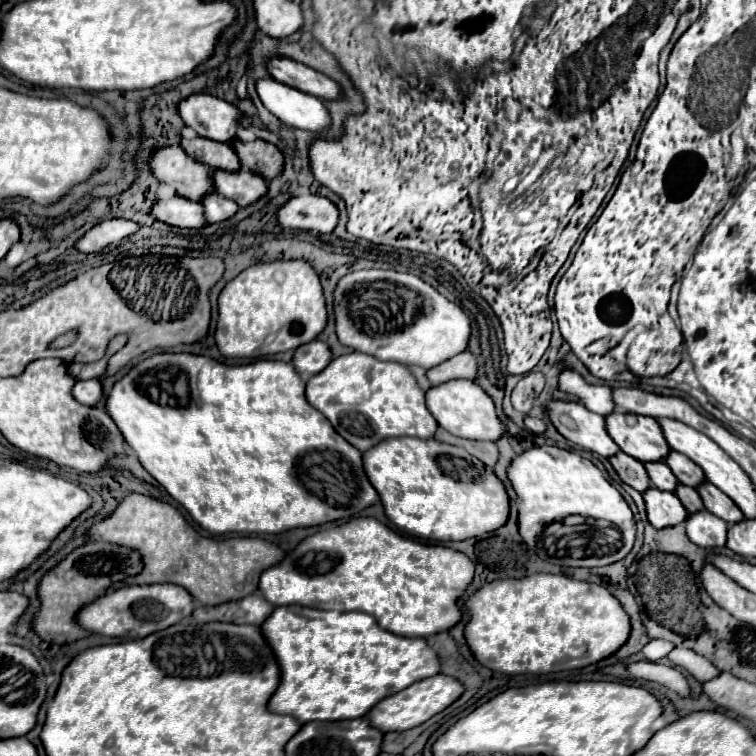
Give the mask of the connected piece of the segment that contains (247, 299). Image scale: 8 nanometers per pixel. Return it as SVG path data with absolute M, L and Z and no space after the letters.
M276 260L244 270L222 290L218 312L216 344L224 358L262 358L296 350L316 340L328 324L320 276L304 260Z

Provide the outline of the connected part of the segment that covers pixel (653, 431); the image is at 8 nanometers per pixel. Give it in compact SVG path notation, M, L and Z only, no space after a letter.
M612 412L606 418L606 430L620 450L640 462L660 462L670 454L670 446L660 424L650 416Z

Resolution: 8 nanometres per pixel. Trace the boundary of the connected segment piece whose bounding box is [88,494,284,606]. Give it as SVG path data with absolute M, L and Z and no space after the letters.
M128 494L110 518L106 518L90 528L88 538L92 542L108 540L112 544L126 544L142 554L144 570L142 570L142 574L134 576L134 580L126 580L126 586L172 582L172 584L186 588L202 606L220 606L224 602L238 600L238 598L244 598L244 596L256 592L260 574L284 558L284 552L276 544L262 540L262 538L228 538L228 540L206 538L206 536L198 534L174 506L154 500L154 498L148 498L148 496L142 496L142 494Z

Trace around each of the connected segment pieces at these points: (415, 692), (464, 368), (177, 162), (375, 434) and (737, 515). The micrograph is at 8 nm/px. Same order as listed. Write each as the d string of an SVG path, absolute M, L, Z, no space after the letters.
M436 674L432 678L420 680L420 682L412 684L412 686L408 686L406 690L390 696L388 700L378 702L366 714L366 720L374 728L378 728L380 732L404 732L404 730L420 726L428 718L432 718L432 716L442 712L446 706L450 706L454 700L458 700L462 696L462 692L464 692L464 686L462 686L460 680L456 680L452 676L446 676L446 674Z
M464 352L454 360L448 360L446 364L440 364L438 368L428 370L428 380L432 386L440 386L448 380L474 380L476 378L476 370L478 370L478 360L472 352Z
M180 146L160 148L150 164L160 182L174 186L176 192L188 200L202 202L206 194L214 190L212 170L206 168L206 164L194 162Z
M360 352L334 358L318 376L310 378L306 384L306 398L330 420L334 430L360 452L366 452L392 436L432 438L438 428L424 404L424 392L408 366L380 362Z
M702 484L698 488L704 504L706 504L706 510L716 514L718 518L722 518L726 524L736 524L740 520L744 520L742 512L738 512L738 506L724 494L724 492L718 492L718 488L714 488L714 484Z

